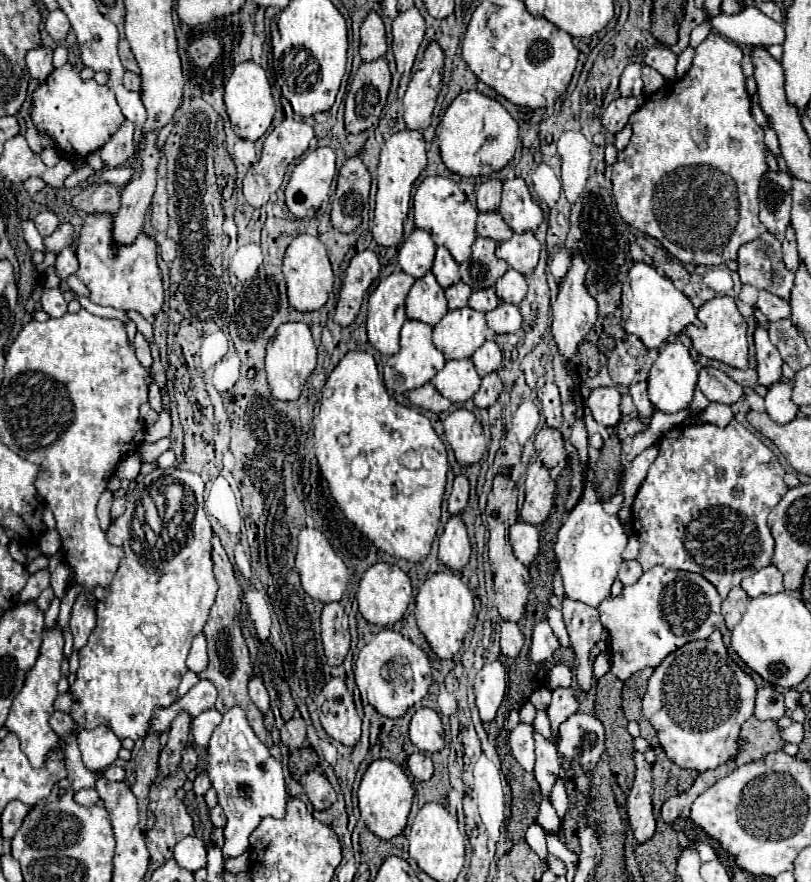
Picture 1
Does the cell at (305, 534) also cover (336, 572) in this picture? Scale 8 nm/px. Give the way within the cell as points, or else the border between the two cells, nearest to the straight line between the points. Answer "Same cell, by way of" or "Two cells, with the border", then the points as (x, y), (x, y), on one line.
Same cell, by way of (315, 553)

